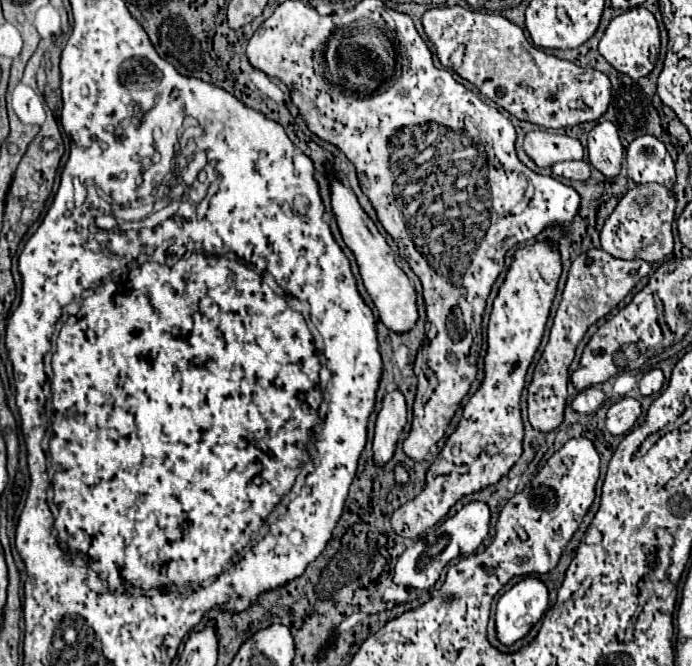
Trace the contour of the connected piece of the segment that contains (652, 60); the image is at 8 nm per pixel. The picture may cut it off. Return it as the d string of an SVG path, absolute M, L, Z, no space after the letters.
M631 8L627 12L621 12L619 16L615 16L611 20L611 24L607 26L601 42L599 42L599 52L601 56L621 74L631 76L633 80L639 80L647 74L653 72L657 60L659 60L659 50L661 50L661 40L659 40L659 26L655 16L643 8Z

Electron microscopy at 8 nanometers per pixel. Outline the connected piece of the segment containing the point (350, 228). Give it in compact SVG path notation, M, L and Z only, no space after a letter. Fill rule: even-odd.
M335 180L331 184L331 202L333 202L333 212L337 216L341 236L345 240L345 244L351 248L351 252L355 254L359 274L363 278L363 284L365 284L365 288L367 288L367 292L369 292L369 296L375 304L375 308L379 310L381 322L393 332L399 332L399 334L409 332L419 318L417 294L415 294L413 284L405 276L405 272L395 264L393 250L389 248L383 234L379 234L379 230L371 222L371 218L363 212L355 194L351 192L351 188L347 188L339 180Z

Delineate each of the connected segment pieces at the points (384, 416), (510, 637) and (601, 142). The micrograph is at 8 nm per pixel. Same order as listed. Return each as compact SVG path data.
M399 390L389 392L383 398L381 412L375 422L375 438L373 438L373 462L377 468L383 468L397 448L397 440L403 432L407 418L405 398Z
M525 578L507 590L495 610L497 638L505 646L513 646L525 638L547 610L547 586L537 578Z
M601 122L589 132L589 158L603 176L613 178L621 170L623 144L619 140L617 128L611 122Z

